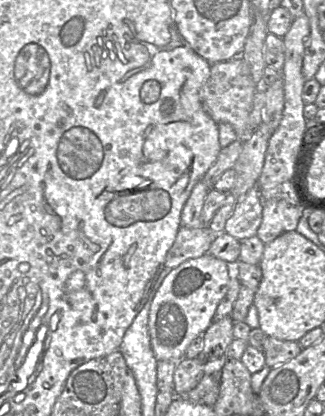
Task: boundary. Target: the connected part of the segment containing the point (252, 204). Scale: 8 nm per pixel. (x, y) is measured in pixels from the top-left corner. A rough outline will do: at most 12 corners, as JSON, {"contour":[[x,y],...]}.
{"contour":[[252,188],[236,200],[225,233],[239,241],[257,235],[262,198]]}

